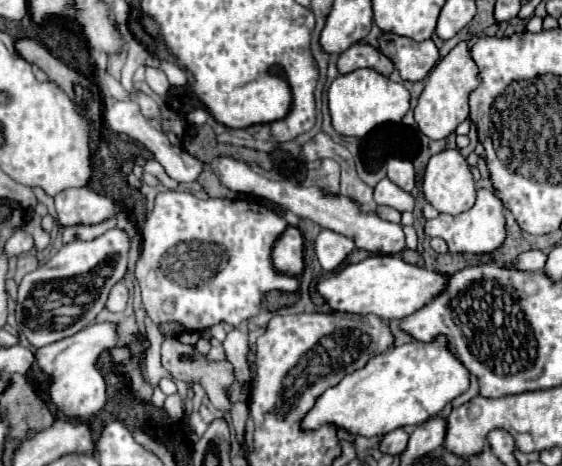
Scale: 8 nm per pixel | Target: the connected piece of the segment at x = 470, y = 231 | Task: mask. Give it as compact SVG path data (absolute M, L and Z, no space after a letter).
M478 190L478 198L476 204L458 214L458 216L450 216L450 214L438 214L432 220L426 220L424 232L428 238L432 236L440 236L442 240L446 240L448 250L450 252L470 252L470 254L486 254L486 252L494 252L498 250L504 240L506 240L506 228L504 228L504 206L500 202L500 198L494 196L492 190Z

